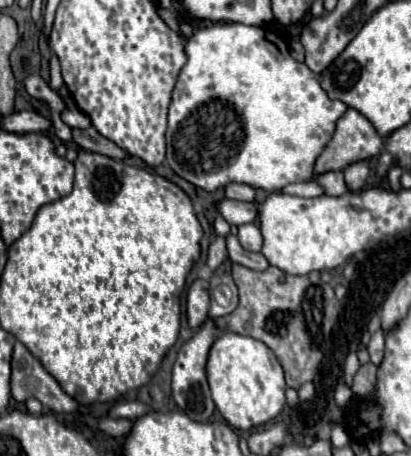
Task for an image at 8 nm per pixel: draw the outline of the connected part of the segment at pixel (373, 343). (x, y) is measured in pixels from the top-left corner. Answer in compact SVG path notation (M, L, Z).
M378 329L376 333L372 333L372 339L368 343L368 351L370 351L372 363L374 365L380 365L382 353L384 353L384 333L382 333L382 329Z

